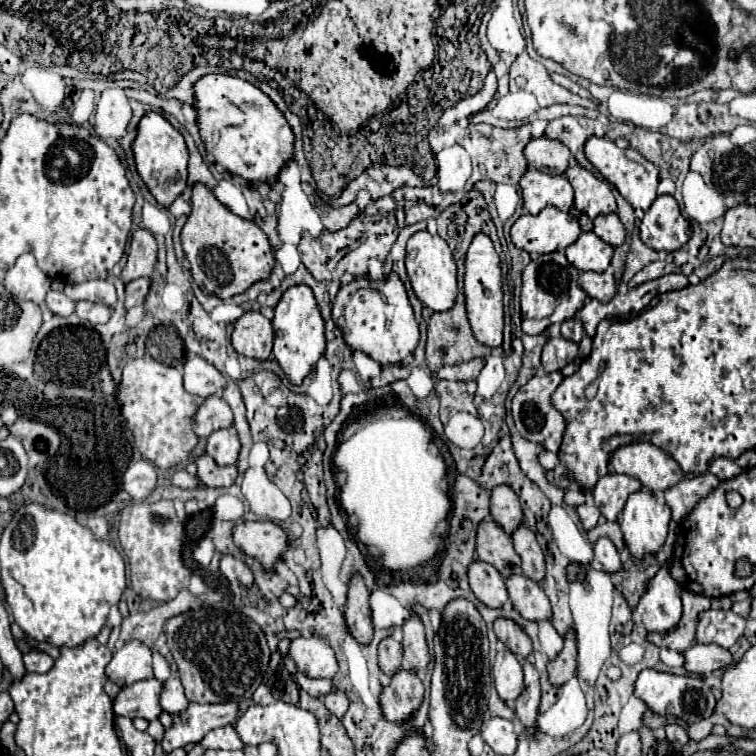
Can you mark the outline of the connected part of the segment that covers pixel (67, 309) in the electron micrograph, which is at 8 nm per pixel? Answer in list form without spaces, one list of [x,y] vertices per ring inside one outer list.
[[[55,290],[47,292],[47,300],[45,302],[47,302],[49,310],[59,314],[59,316],[69,316],[69,314],[75,312],[75,302],[71,298],[67,298],[63,292],[55,292]]]

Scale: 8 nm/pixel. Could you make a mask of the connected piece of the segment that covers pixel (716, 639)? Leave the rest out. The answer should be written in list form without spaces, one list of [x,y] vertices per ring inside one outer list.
[[[707,610],[699,616],[697,642],[731,648],[745,632],[745,620],[731,610]]]

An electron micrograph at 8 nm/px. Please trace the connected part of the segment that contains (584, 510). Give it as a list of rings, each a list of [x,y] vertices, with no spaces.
[[[593,502],[581,504],[581,506],[577,508],[577,514],[579,514],[579,520],[581,520],[581,524],[583,524],[585,530],[595,528],[595,526],[597,526],[597,520],[599,520],[599,516],[601,516],[599,508],[595,508]]]

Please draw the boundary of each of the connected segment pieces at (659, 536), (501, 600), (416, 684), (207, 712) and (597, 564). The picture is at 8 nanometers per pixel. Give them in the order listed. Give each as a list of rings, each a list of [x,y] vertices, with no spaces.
[[[637,490],[629,496],[621,512],[621,530],[629,552],[643,558],[647,552],[657,552],[665,538],[671,522],[671,508],[661,502],[651,490]]]
[[[473,562],[469,566],[469,584],[479,602],[489,608],[501,608],[507,602],[507,588],[501,574],[485,562]]]
[[[399,670],[381,692],[381,710],[389,722],[407,724],[421,708],[423,684],[411,670]]]
[[[191,702],[185,712],[179,712],[173,716],[171,728],[165,730],[161,748],[165,754],[169,754],[175,748],[183,748],[185,744],[201,742],[201,738],[211,730],[219,726],[233,724],[237,718],[237,704],[225,702],[225,704],[195,704]]]
[[[599,538],[599,540],[595,542],[591,568],[595,568],[595,570],[603,570],[603,572],[617,572],[617,570],[621,568],[619,552],[617,552],[617,548],[611,544],[611,540],[607,540],[607,538]]]

